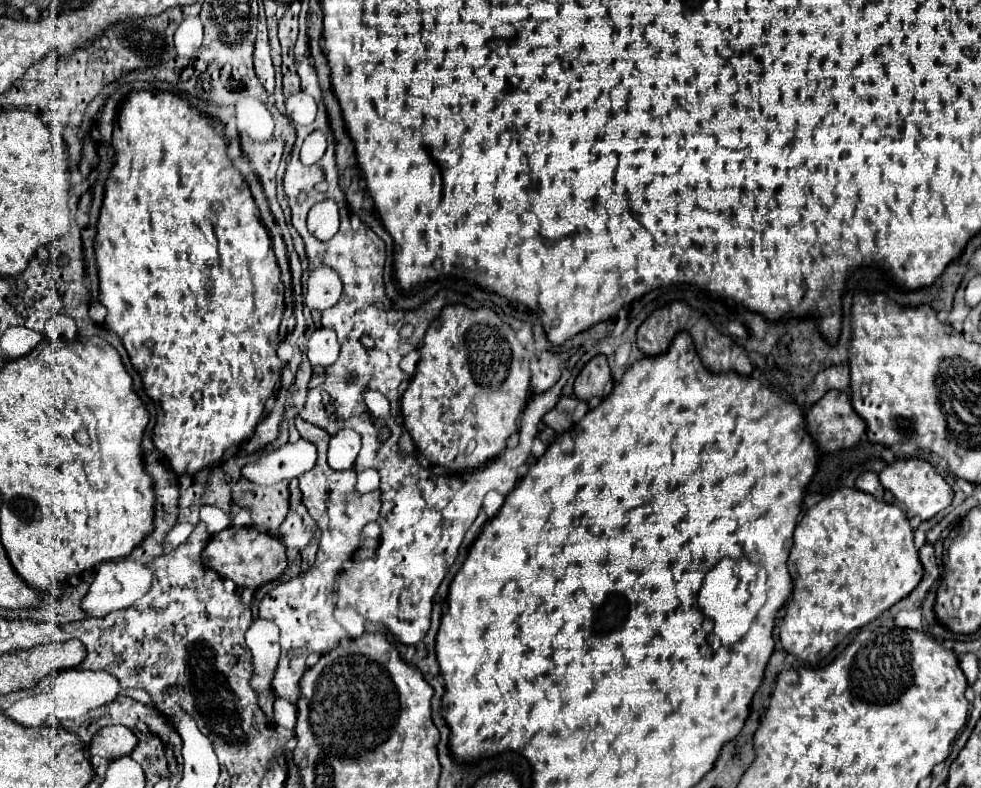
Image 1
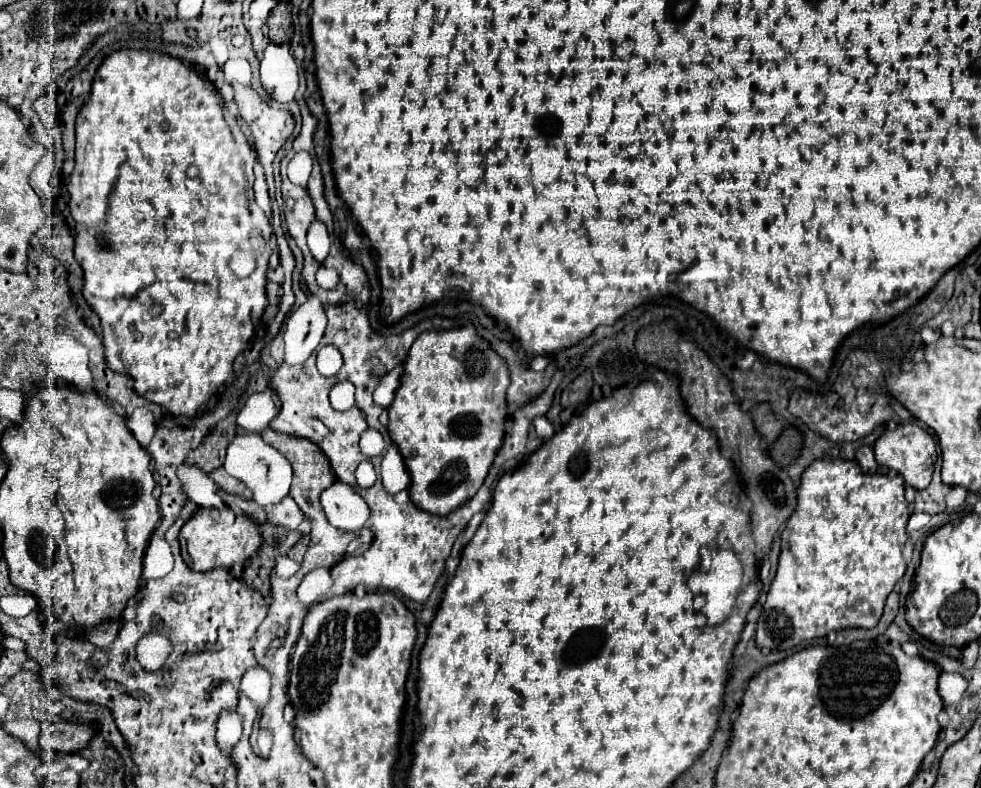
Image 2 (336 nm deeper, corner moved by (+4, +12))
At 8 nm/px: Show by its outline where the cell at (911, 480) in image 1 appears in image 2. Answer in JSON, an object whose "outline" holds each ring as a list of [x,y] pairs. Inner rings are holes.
{"outline":[[[901,423],[897,429],[885,431],[873,445],[875,449],[875,459],[879,465],[885,465],[889,469],[895,469],[903,475],[905,483],[911,485],[913,489],[925,489],[931,483],[931,473],[937,461],[937,449],[933,437],[921,429],[915,423]]]}

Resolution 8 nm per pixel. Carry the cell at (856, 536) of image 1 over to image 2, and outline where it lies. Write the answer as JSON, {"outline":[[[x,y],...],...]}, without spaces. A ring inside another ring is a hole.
{"outline":[[[817,459],[813,461],[797,489],[799,507],[781,531],[781,555],[767,601],[757,621],[755,643],[761,649],[785,651],[801,641],[825,637],[829,631],[861,627],[873,629],[883,613],[887,595],[905,575],[903,547],[907,541],[907,519],[911,515],[905,499],[901,475],[865,475],[857,461]]]}

